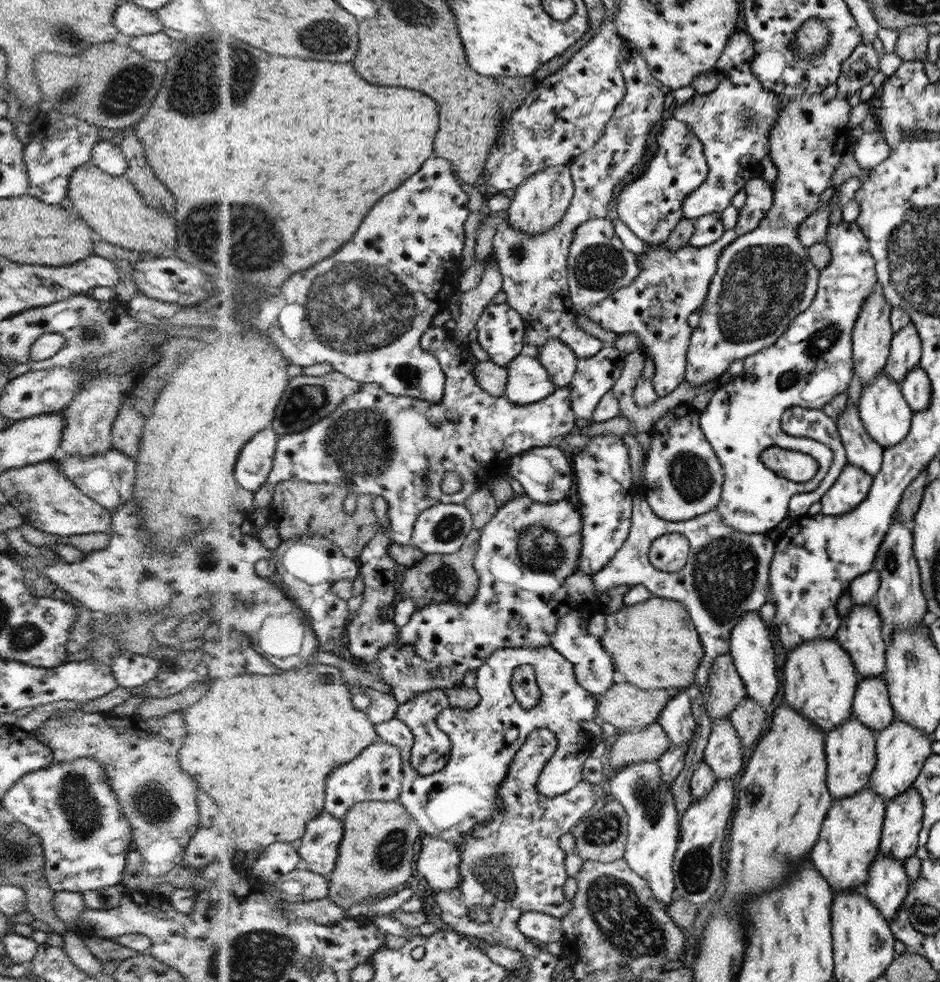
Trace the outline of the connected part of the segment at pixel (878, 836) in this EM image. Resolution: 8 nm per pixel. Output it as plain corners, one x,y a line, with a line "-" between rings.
867,787
856,795
836,799
831,804
819,840
808,858
837,893
855,891
870,879
869,870
882,842
886,812
887,801

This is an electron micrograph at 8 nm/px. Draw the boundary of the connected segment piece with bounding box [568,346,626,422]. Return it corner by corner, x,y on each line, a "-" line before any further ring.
604,346
590,358
578,358
578,370
568,385
576,418
591,422
598,402
621,377
625,356
615,346

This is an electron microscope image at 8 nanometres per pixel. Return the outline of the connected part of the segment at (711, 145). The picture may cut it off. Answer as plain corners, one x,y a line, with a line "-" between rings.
736,31
727,40
724,52
719,56
719,60
712,70
718,77
718,86
708,94
694,93
691,100
683,105
677,105
676,112
672,112
671,118
686,123
688,129
700,140
708,168
708,176
704,183
682,200
684,219
700,218
700,216
711,212
722,213
722,210
732,202
734,195
746,188
750,178
754,179
754,176
746,176
746,174
761,174
758,158
764,158
768,152
771,152
772,127
775,127
776,120
779,119
779,112
784,109
784,99
786,98
765,89
762,82
752,72
751,64
755,59
755,54
755,42
750,33
748,31

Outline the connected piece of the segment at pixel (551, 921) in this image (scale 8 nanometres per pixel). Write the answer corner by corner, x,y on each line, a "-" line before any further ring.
523,912
518,919
519,931
538,943
558,942
564,936
561,919
543,912

